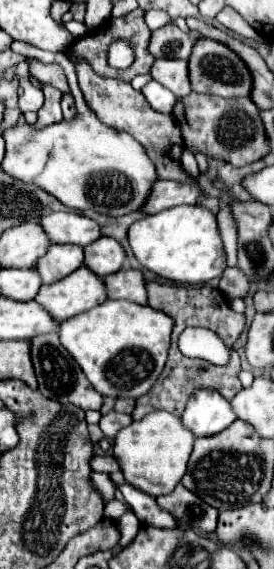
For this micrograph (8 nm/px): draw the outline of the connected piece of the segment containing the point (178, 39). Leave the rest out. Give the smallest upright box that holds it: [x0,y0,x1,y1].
[149,23,195,59]

